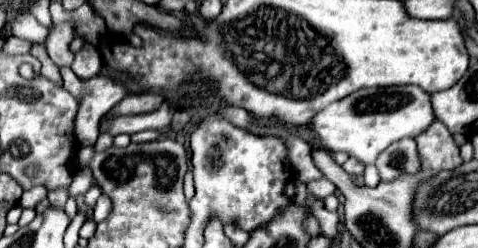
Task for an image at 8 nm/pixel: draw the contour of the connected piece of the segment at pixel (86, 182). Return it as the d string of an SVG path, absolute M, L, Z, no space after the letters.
M81 166L79 172L77 172L77 176L73 178L73 184L69 186L69 194L71 194L71 196L85 194L85 192L89 190L91 182L93 182L93 172L91 172L91 168L89 168L89 166Z

